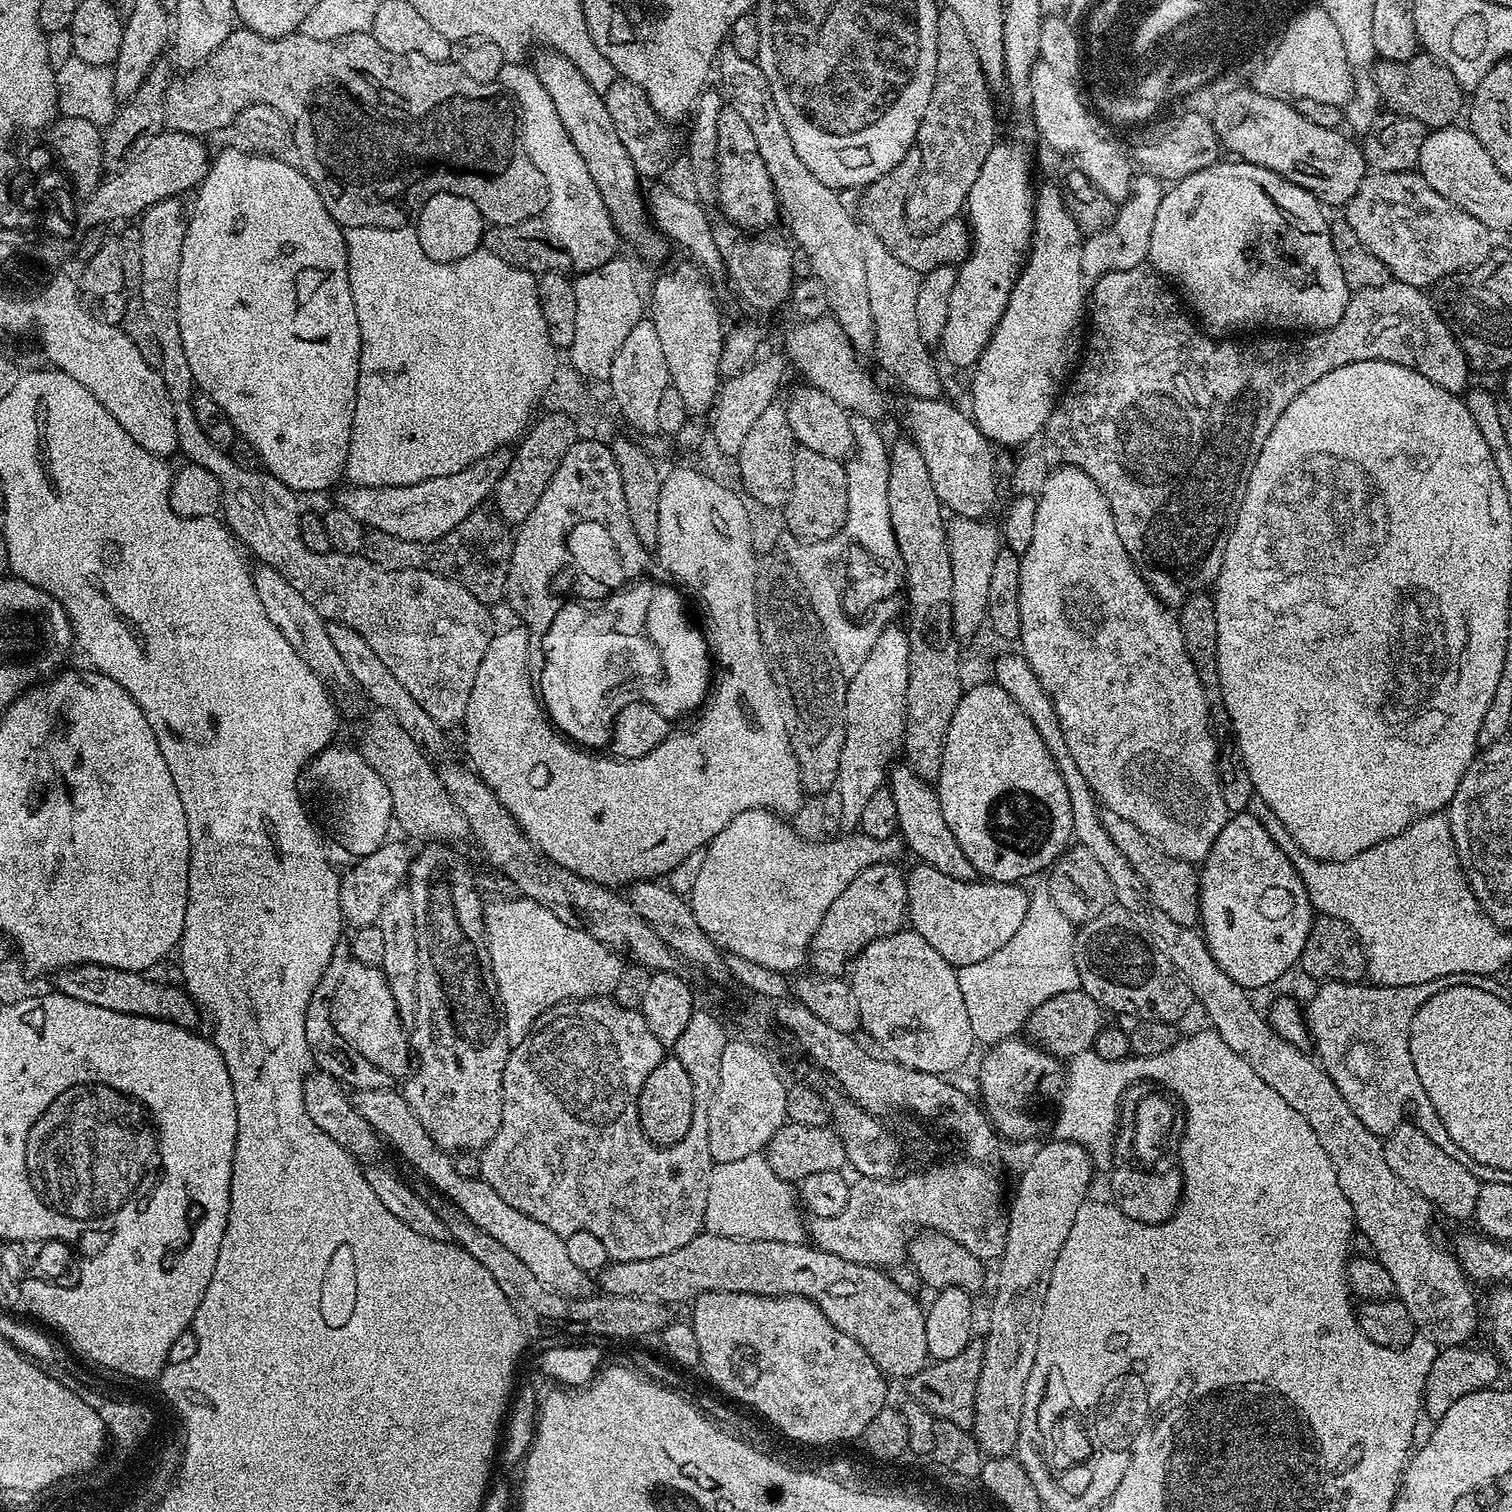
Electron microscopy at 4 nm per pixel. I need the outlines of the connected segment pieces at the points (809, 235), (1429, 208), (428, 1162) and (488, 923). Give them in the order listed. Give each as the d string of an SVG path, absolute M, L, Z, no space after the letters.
M725 46L720 49L718 57L718 76L719 72L720 82L725 88L723 91L729 95L727 107L738 110L738 114L746 118L746 126L750 126L754 142L758 142L758 154L762 154L762 162L766 162L766 170L772 179L776 199L780 201L783 219L788 219L788 226L796 239L795 247L810 254L813 277L820 279L818 284L828 299L831 319L842 326L846 338L850 338L857 353L871 353L876 346L876 335L874 314L870 314L870 294L866 294L861 225L858 220L856 225L855 218L840 201L841 193L826 186L826 182L818 182L818 177L810 174L802 158L798 158L794 142L790 142L790 134L786 134L782 114L778 114L778 106L759 66L751 59L736 54L730 46Z
M1419 171L1410 172L1377 172L1365 175L1362 186L1354 194L1354 198L1346 205L1346 218L1358 238L1366 245L1370 254L1376 255L1381 262L1392 271L1393 281L1409 284L1421 290L1439 285L1449 276L1456 276L1460 272L1468 272L1477 268L1492 252L1494 247L1493 233L1474 214L1466 214L1454 202L1442 198L1438 190L1434 190Z
M395 1087L383 1088L382 1090L366 1090L365 1092L356 1092L354 1103L358 1114L370 1122L370 1126L376 1131L377 1136L388 1140L396 1147L396 1152L425 1180L428 1184L433 1184L435 1191L441 1196L445 1196L474 1226L486 1230L490 1238L495 1238L497 1242L502 1242L502 1246L507 1246L522 1263L529 1268L550 1290L558 1294L568 1296L571 1300L577 1300L583 1296L593 1295L594 1280L591 1275L578 1266L574 1266L574 1261L569 1257L566 1251L566 1242L563 1236L554 1234L550 1226L542 1226L542 1222L534 1222L530 1214L522 1214L522 1210L514 1210L510 1202L505 1202L503 1198L496 1193L494 1186L490 1186L485 1180L476 1178L465 1178L454 1170L454 1159L449 1153L444 1152L426 1134L426 1129L422 1127L422 1122L410 1110L406 1102L403 1091Z
M515 898L516 900L500 900L497 904L489 903L484 910L484 934L488 942L488 953L492 963L492 979L494 991L502 1009L504 1027L509 1037L519 1042L528 1037L545 1012L551 1012L558 1004L566 1004L574 1000L604 998L615 993L618 978L622 978L626 964L620 953L613 952L598 938L590 938L577 928L566 926L562 918L554 918L546 906L538 906L538 902Z

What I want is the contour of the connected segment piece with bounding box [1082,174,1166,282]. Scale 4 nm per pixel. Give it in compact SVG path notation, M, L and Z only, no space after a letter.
M1140 174L1132 181L1132 191L1127 200L1115 209L1110 225L1087 237L1082 247L1082 274L1095 282L1108 272L1125 272L1141 267L1148 260L1150 230L1154 230L1154 214L1162 202L1166 188L1157 177Z

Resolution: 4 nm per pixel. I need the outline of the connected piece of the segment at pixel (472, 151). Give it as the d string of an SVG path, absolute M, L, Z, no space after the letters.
M236 26L226 38L226 42L222 42L222 46L218 46L218 50L214 50L214 54L210 54L210 58L206 58L203 64L191 69L189 76L192 76L189 80L173 79L169 83L168 93L164 96L164 119L171 131L185 132L187 136L204 138L207 137L207 132L216 132L219 128L227 129L233 118L246 106L251 104L274 106L278 114L282 114L282 118L286 118L286 122L290 125L291 147L293 149L296 147L300 151L300 160L298 159L300 171L312 183L314 190L318 190L326 210L330 210L330 214L343 229L358 226L405 227L419 213L420 207L439 192L470 198L470 202L478 206L485 221L492 226L514 226L518 222L543 217L548 205L546 178L542 178L538 166L530 162L530 158L518 143L518 113L512 97L500 87L499 83L474 82L470 74L462 74L460 67L448 60L430 62L430 58L422 54L394 54L384 49L383 46L378 46L371 31L346 34L342 38L330 38L329 40L315 40L299 34L283 36L275 40L266 38L257 32L251 32L246 27Z

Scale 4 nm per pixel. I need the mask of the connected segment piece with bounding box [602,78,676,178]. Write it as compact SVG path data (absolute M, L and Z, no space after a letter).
M618 78L612 83L610 90L602 95L606 102L606 111L614 121L614 131L622 146L626 146L626 154L630 154L630 160L634 162L638 175L641 178L666 175L676 160L676 136L668 129L671 127L664 117L656 113L654 106L650 106L646 90L642 90L642 86L634 86L634 82L626 78Z

